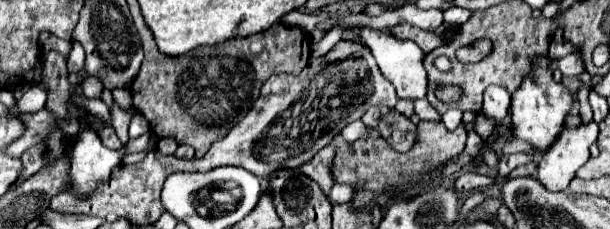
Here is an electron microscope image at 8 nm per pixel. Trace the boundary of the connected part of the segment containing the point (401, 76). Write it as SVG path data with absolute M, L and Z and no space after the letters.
M362 29L362 39L366 43L366 47L370 47L382 75L396 87L396 93L400 99L408 99L408 101L416 101L416 99L424 99L426 97L426 71L422 65L424 53L420 51L420 47L408 39L396 39L384 31L374 31L374 29Z

